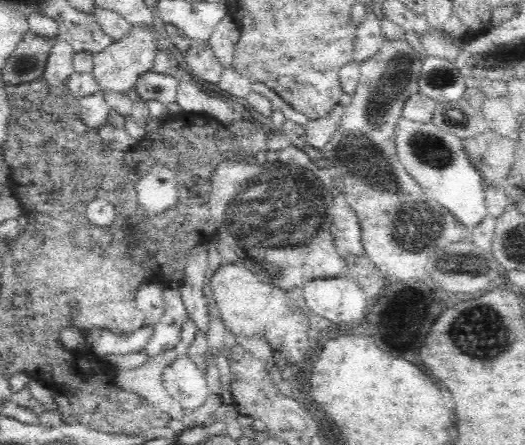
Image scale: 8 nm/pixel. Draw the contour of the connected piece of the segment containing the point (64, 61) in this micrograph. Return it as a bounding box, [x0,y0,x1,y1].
[42,39,76,87]

